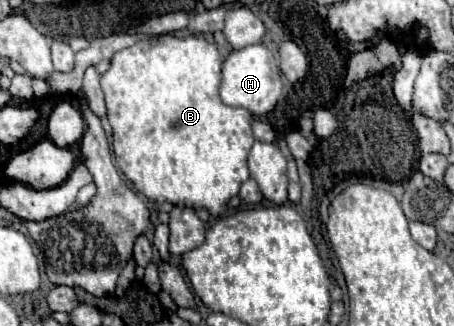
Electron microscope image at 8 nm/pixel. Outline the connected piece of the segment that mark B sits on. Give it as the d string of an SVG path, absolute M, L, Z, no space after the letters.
M160 36L156 40L140 40L130 48L124 48L120 52L114 54L112 58L112 66L106 74L102 74L102 90L106 96L106 110L108 110L108 122L112 126L112 148L116 154L116 162L118 168L126 174L126 178L134 184L134 188L144 194L148 200L152 202L170 202L174 206L180 208L190 208L190 210L198 210L198 208L206 208L210 212L210 216L218 218L222 214L226 214L228 210L228 202L232 196L238 194L242 182L246 182L250 178L248 174L248 166L246 166L246 158L248 152L254 144L254 136L252 136L252 114L244 108L232 108L226 106L220 96L218 96L218 88L220 88L220 72L222 72L222 58L220 52L216 48L216 44L208 42L202 36L188 36L188 38L174 38L174 36Z

